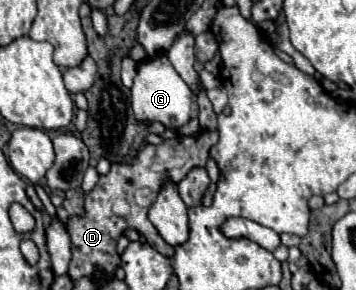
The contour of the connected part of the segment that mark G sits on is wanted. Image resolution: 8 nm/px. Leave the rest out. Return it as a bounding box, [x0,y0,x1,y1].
[132,55,198,129]

